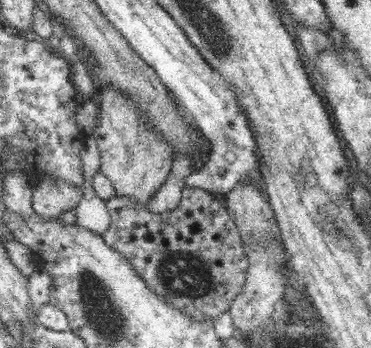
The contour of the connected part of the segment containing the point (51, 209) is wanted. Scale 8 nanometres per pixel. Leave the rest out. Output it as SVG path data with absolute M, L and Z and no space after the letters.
M43 177L33 189L33 207L47 221L61 219L67 211L77 209L83 199L83 189L73 189L57 177Z

